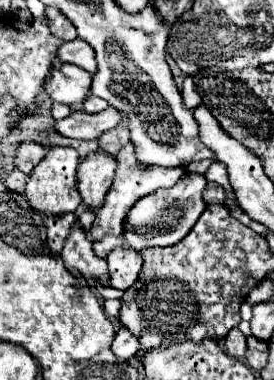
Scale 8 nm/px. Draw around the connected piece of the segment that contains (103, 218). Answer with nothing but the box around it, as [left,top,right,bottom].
[89,143,185,241]

